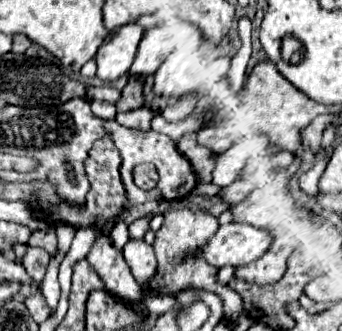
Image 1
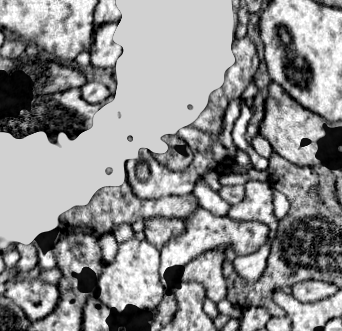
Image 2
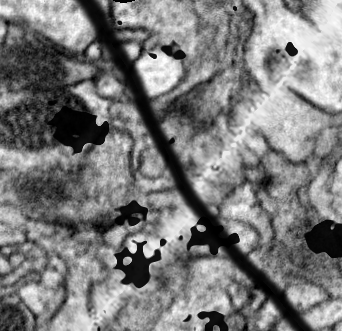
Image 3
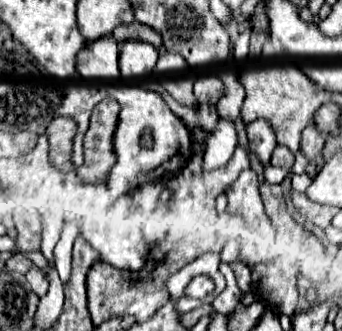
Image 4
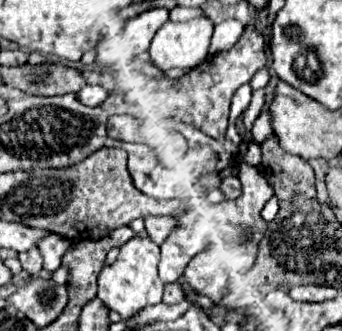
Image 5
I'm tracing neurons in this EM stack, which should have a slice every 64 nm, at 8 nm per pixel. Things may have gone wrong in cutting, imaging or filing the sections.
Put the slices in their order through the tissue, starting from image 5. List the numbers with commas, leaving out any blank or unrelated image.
5, 2, 3, 1, 4

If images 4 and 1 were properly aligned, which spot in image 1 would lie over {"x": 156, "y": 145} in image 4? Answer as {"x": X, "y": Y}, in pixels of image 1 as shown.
{"x": 154, "y": 180}

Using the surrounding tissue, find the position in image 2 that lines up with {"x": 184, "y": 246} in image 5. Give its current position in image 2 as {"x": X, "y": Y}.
{"x": 181, "y": 246}

